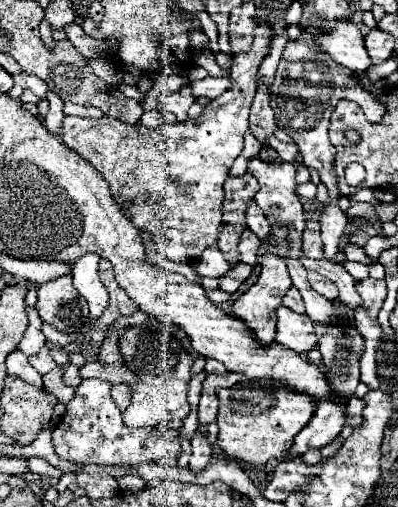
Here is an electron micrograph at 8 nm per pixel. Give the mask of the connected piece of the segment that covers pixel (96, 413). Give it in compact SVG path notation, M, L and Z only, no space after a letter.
M83 379L75 391L75 397L67 403L67 413L53 431L55 453L73 463L97 463L97 465L137 465L143 461L177 459L181 455L181 443L177 435L163 433L155 427L133 429L123 423L121 411L111 399L111 385L101 379Z

